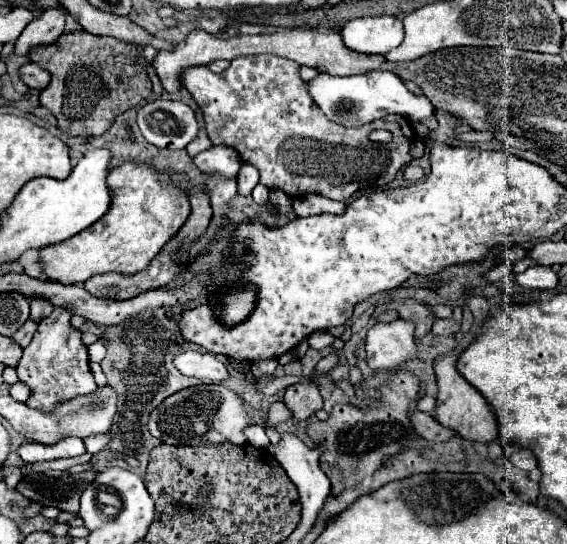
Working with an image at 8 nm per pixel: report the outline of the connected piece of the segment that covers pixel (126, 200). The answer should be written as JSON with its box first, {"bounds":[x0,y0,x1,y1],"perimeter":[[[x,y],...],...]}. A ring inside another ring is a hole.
{"bounds":[39,162,191,286],"perimeter":[[[127,162],[109,172],[107,186],[111,190],[111,206],[99,222],[61,244],[39,250],[45,280],[67,286],[85,284],[91,276],[107,272],[131,276],[147,268],[149,260],[155,258],[169,238],[185,224],[191,212],[189,198],[185,198],[183,192],[169,182],[165,172],[159,172],[153,166],[137,166]]]}

